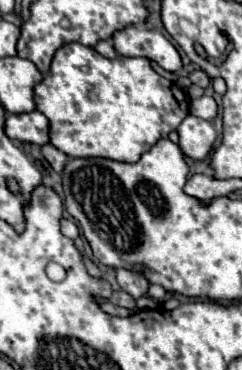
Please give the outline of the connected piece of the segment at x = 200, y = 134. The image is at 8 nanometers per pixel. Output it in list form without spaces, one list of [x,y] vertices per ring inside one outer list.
[[[192,114],[182,120],[182,124],[178,126],[178,134],[180,134],[178,144],[182,152],[192,160],[204,160],[216,140],[214,126],[208,120],[196,118]]]

